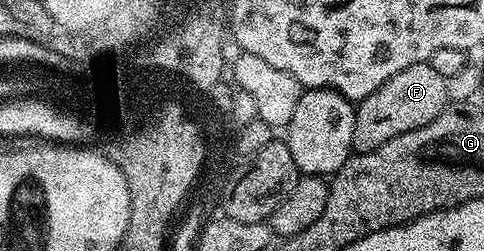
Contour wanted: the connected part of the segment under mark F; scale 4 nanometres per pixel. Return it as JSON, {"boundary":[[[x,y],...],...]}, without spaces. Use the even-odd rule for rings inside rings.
{"boundary":[[[431,63],[405,66],[405,70],[400,70],[393,74],[393,78],[381,82],[373,94],[358,101],[352,149],[355,152],[377,150],[377,146],[385,146],[385,142],[389,142],[389,138],[397,138],[397,134],[409,134],[409,130],[429,126],[429,122],[440,116],[448,104],[447,78],[433,70]]]}

